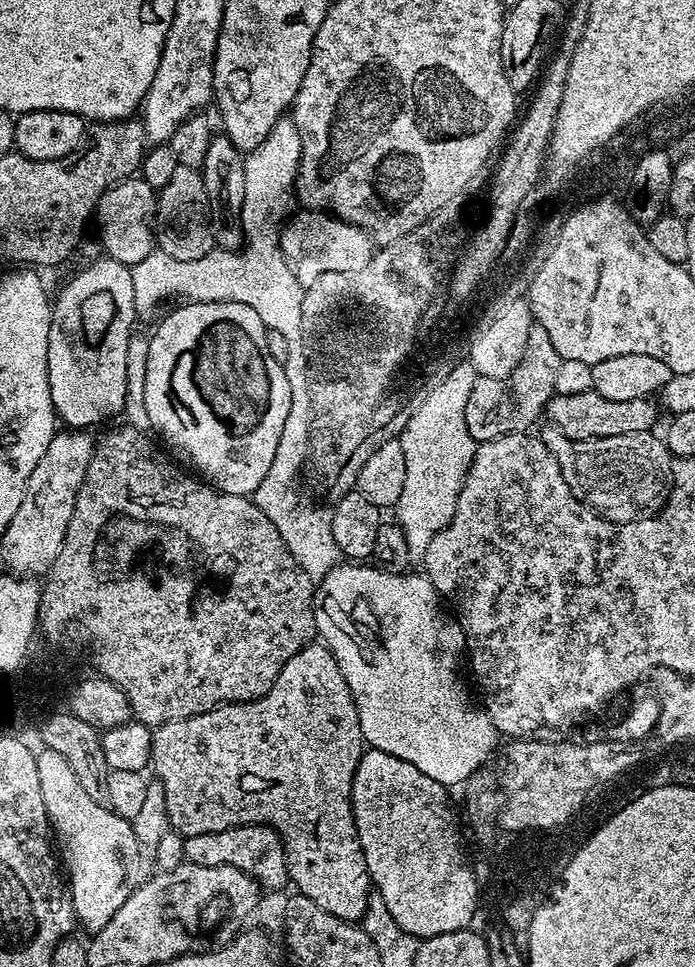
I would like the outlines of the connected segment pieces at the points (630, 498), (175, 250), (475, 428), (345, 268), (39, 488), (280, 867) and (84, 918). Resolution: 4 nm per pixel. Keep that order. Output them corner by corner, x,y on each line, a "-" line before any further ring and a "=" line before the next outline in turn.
547,426
538,438
554,454
566,486
593,512
615,524
644,520
664,507
670,491
674,457
668,445
651,431
618,434
601,440
571,440
559,428
=
177,164
174,176
166,182
166,186
159,189
155,197
156,204
156,244
161,252
170,254
178,262
190,262
191,259
202,258
207,252
213,251
214,241
210,227
210,213
208,211
208,192
204,189
204,177
195,167
=
532,323
530,335
526,337
526,350
518,358
518,366
502,378
479,377
466,402
466,426
478,442
497,440
500,436
515,436
529,431
552,399
556,387
554,374
558,374
560,365
558,350
550,342
550,334
541,324
=
304,212
285,230
284,236
282,232
282,255
291,264
292,273
302,286
312,284
322,278
322,274
352,272
370,255
369,237
365,229
346,224
335,215
325,212
=
88,430
57,431
46,454
38,458
38,466
34,466
34,474
30,474
26,482
22,506
2,533
4,564
8,567
5,569
16,574
32,574
35,568
43,569
56,555
66,534
66,526
70,526
70,514
74,514
78,490
86,478
86,466
94,447
92,434
=
241,824
238,828
227,828
221,832
189,836
184,841
184,860
202,866
232,866
250,874
264,890
289,883
288,860
284,857
280,836
267,824
=
44,748
36,752
36,765
48,823
52,825
58,844
64,847
62,860
72,894
72,909
76,912
79,927
84,927
88,934
98,933
110,918
114,918
118,906
122,906
128,897
128,875
136,864
138,851
136,835
127,819
117,816
82,790
78,778
74,778
74,770
70,770
62,754

